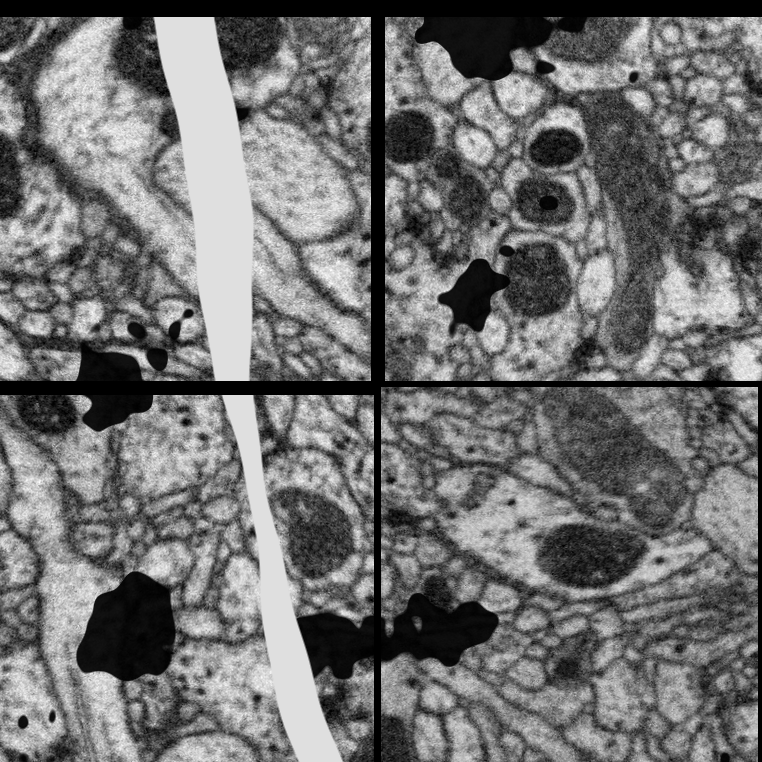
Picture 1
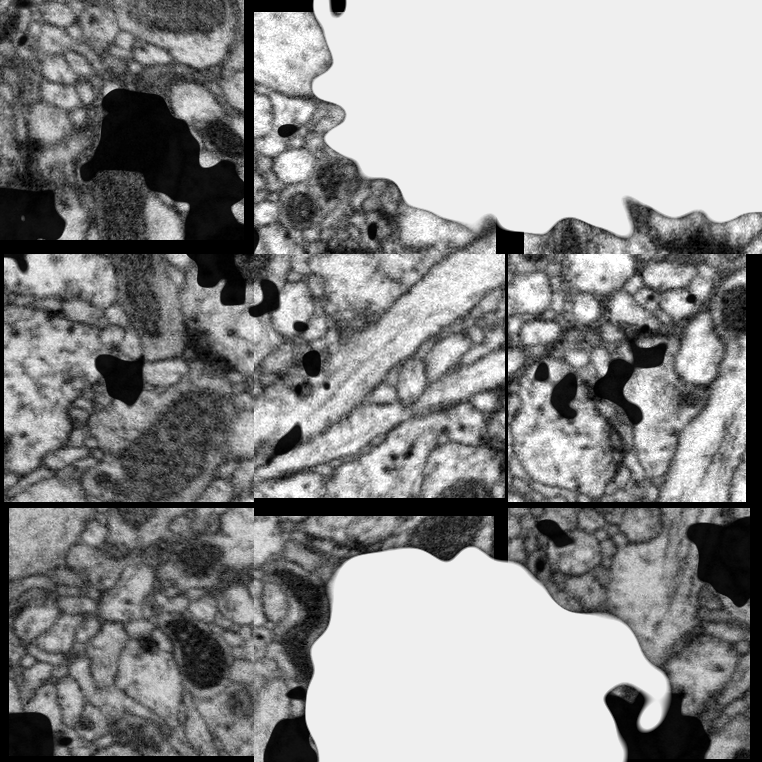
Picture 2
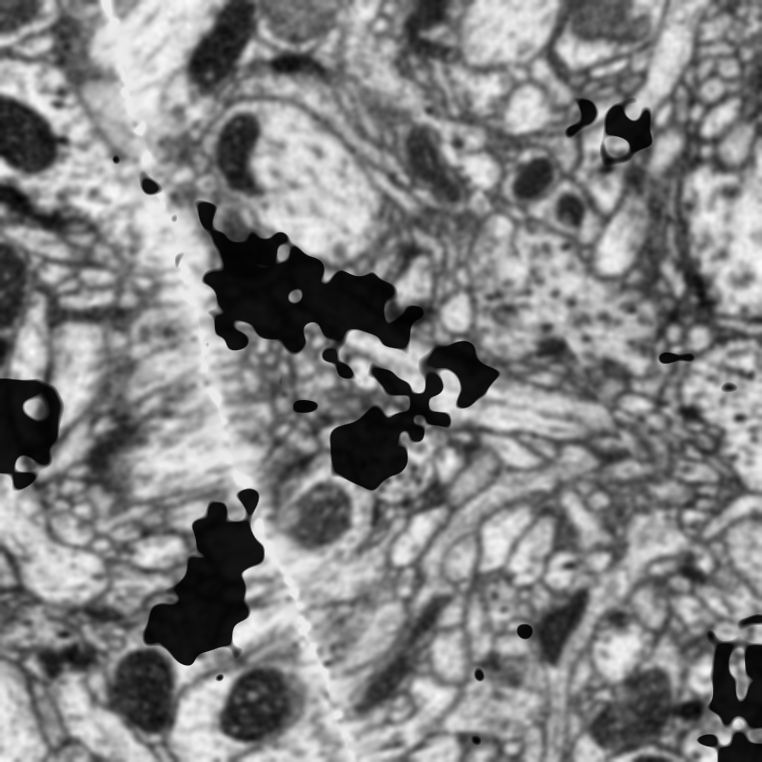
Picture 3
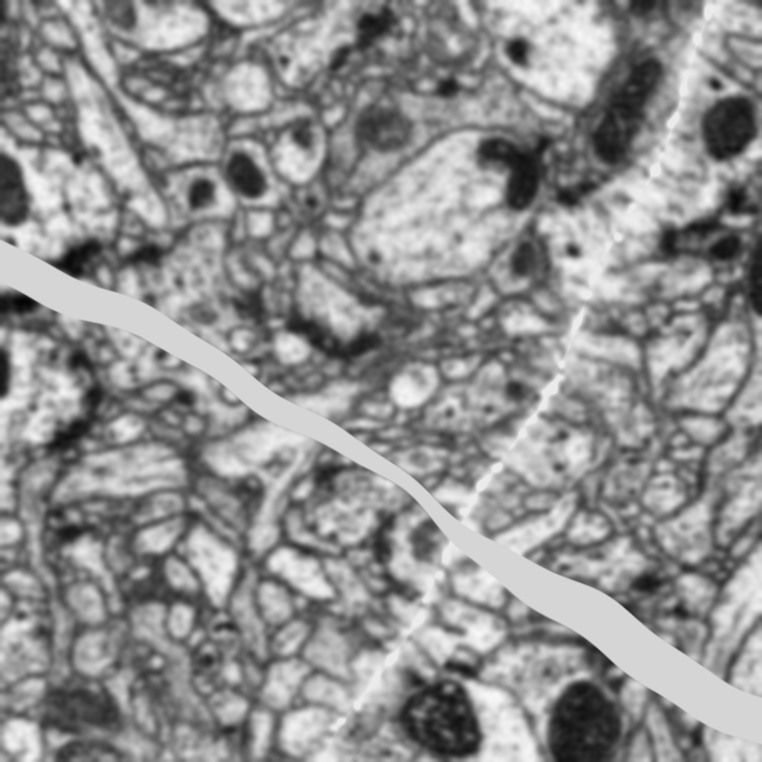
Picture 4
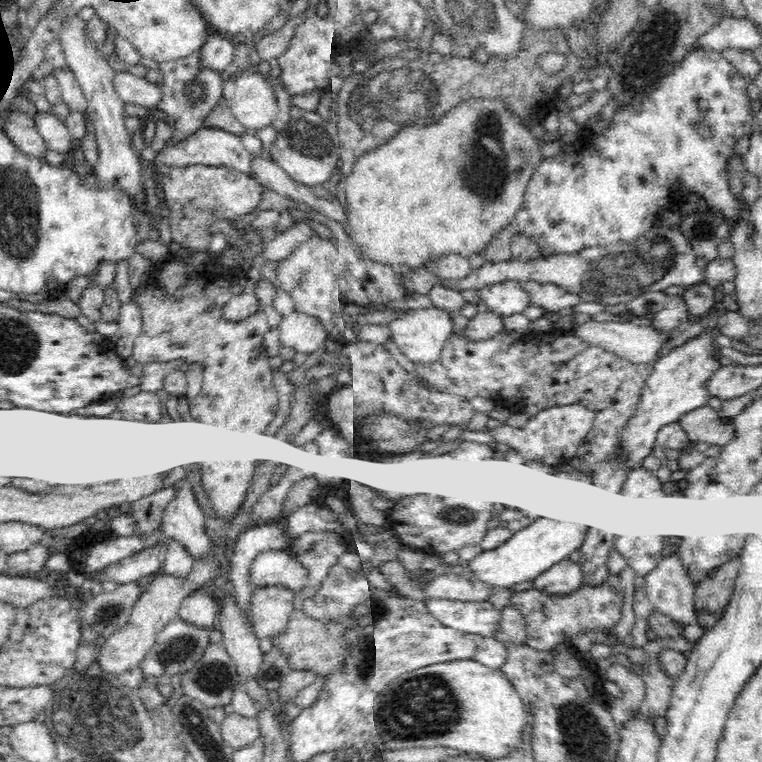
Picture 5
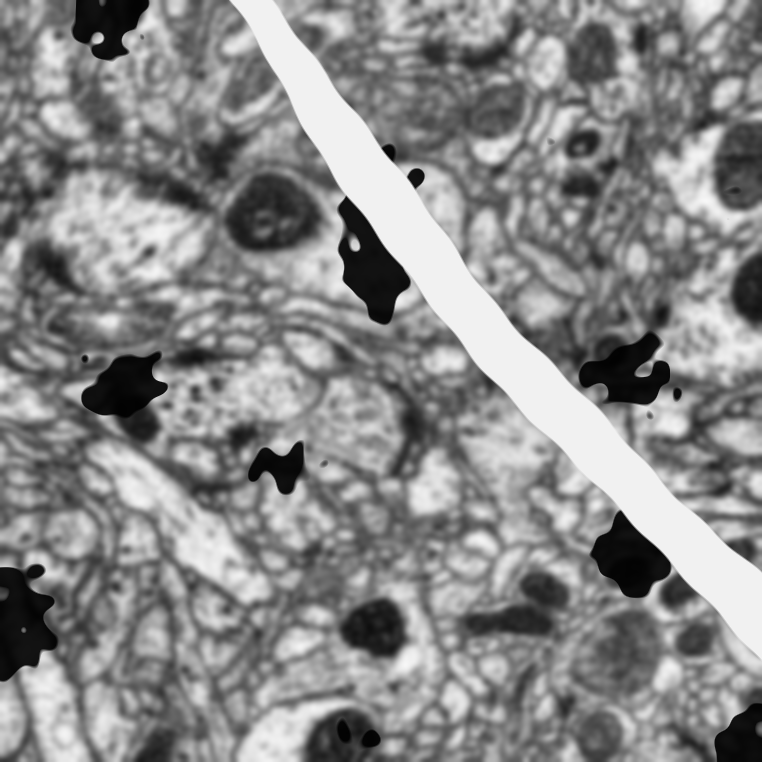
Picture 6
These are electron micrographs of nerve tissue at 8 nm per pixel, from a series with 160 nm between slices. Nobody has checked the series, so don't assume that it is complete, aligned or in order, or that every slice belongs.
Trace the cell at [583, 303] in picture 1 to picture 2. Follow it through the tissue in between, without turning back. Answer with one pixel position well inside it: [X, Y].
[165, 233]

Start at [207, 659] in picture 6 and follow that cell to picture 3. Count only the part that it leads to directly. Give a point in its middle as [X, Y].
[130, 585]

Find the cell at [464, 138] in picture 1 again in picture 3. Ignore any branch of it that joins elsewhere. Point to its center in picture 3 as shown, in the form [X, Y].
[478, 171]

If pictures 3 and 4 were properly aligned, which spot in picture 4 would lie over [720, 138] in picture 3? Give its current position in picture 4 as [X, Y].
[52, 132]

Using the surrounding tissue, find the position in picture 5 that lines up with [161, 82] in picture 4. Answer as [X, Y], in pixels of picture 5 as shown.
[174, 93]

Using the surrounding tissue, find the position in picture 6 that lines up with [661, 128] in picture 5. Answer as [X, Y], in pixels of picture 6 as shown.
[74, 199]

